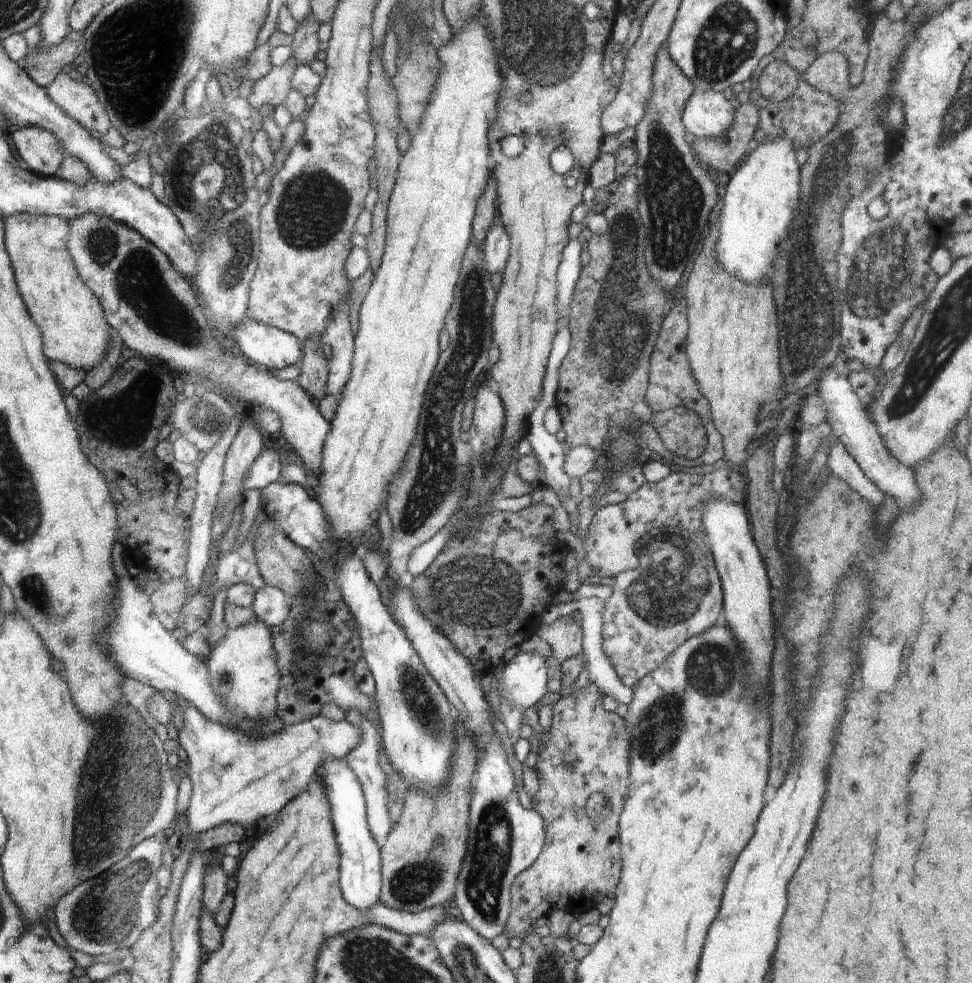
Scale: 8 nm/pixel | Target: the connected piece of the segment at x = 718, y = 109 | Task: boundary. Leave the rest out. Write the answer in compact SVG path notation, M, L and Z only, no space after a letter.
M706 90L701 94L694 94L686 102L682 120L690 138L710 138L714 141L719 141L719 137L725 134L726 130L730 128L730 124L734 122L734 112L734 106L724 97L722 92Z

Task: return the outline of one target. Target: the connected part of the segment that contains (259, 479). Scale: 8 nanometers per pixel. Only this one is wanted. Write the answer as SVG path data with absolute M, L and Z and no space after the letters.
M264 447L260 456L250 466L250 470L242 482L242 490L262 490L269 484L283 480L280 474L281 467L279 451Z

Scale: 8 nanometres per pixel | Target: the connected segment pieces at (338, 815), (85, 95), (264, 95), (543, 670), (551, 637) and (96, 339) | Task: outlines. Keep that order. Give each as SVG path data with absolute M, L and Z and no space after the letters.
M328 758L317 770L317 776L324 780L328 802L332 812L332 824L336 832L338 850L340 850L339 886L344 900L358 912L372 910L380 902L381 856L379 844L376 844L366 818L366 800L358 776L345 760Z
M66 70L44 88L58 108L65 109L71 117L85 125L94 137L102 140L112 126L112 121L95 89L72 79Z
M293 57L283 67L272 67L266 76L254 81L250 96L247 97L254 114L266 104L274 107L283 104L292 89L292 74L296 67L297 61Z
M520 651L502 670L502 696L510 704L526 710L548 691L546 657Z
M571 615L557 619L552 624L540 624L536 632L544 642L548 642L552 655L560 662L582 653L582 630Z
M26 213L8 216L4 220L5 244L26 308L45 336L46 356L87 372L106 356L113 328L105 318L101 302L77 272L68 248L70 226L64 219Z

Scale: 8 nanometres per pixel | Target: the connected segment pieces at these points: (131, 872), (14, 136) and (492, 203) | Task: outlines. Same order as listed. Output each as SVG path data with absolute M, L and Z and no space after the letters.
M155 837L145 839L102 874L85 880L58 901L57 927L68 948L90 956L107 956L118 948L131 948L153 926L160 899L156 880L156 872L162 866L160 848Z
M26 126L8 134L12 147L29 164L29 170L42 176L57 176L64 162L62 140L48 128Z
M491 175L486 190L482 192L482 196L478 198L478 202L476 203L476 212L473 216L471 228L471 240L474 240L474 244L476 244L478 248L482 248L484 240L486 240L486 234L488 234L488 230L492 228L492 224L494 224L494 220L496 220L496 184L498 184L498 182L496 182L494 176Z

